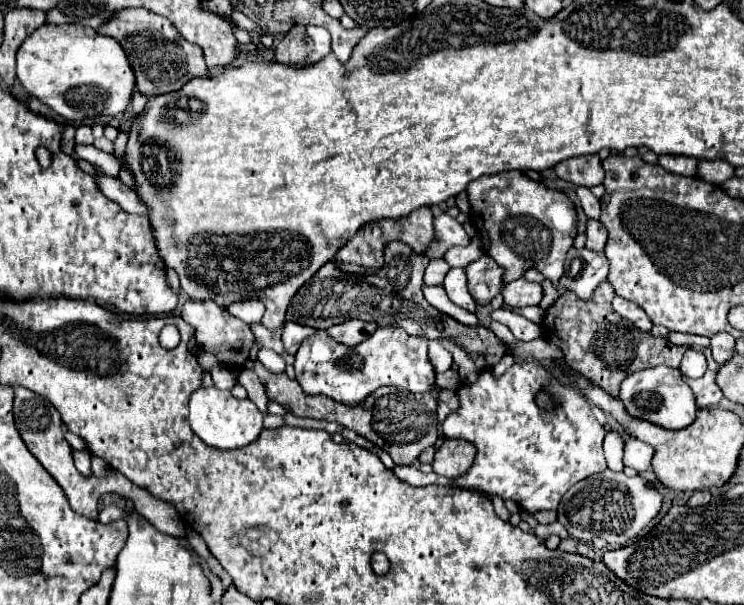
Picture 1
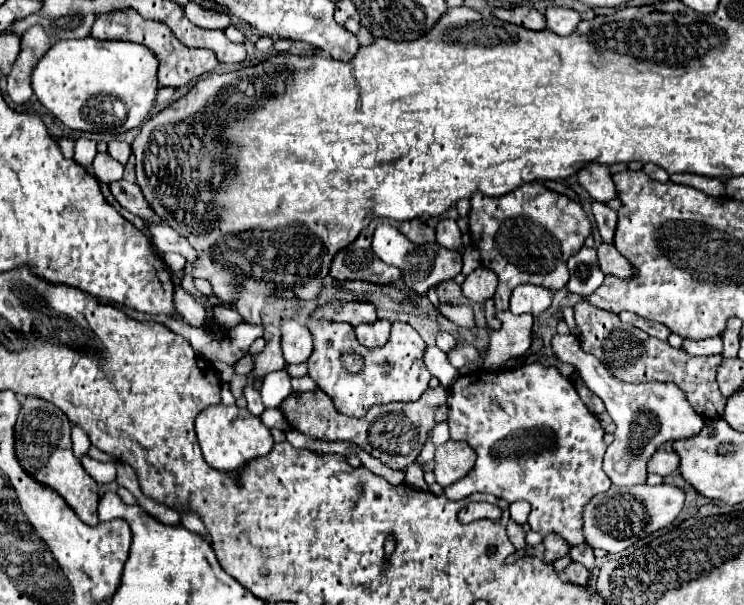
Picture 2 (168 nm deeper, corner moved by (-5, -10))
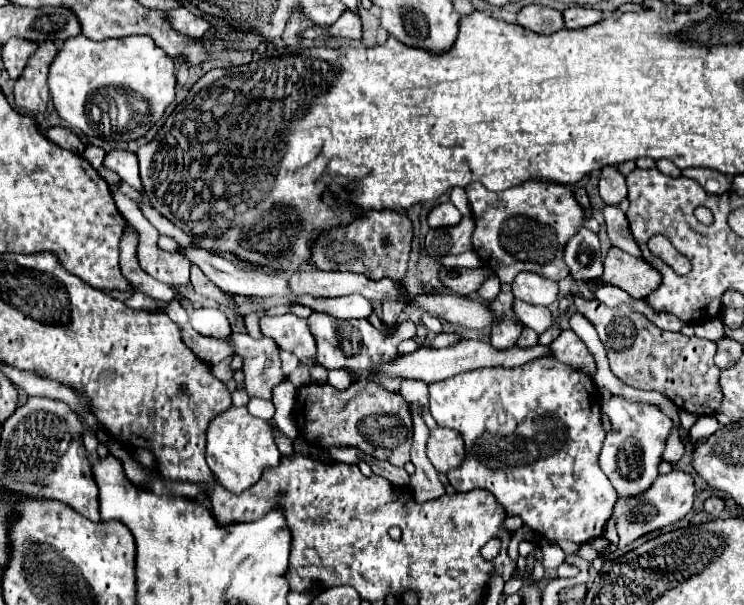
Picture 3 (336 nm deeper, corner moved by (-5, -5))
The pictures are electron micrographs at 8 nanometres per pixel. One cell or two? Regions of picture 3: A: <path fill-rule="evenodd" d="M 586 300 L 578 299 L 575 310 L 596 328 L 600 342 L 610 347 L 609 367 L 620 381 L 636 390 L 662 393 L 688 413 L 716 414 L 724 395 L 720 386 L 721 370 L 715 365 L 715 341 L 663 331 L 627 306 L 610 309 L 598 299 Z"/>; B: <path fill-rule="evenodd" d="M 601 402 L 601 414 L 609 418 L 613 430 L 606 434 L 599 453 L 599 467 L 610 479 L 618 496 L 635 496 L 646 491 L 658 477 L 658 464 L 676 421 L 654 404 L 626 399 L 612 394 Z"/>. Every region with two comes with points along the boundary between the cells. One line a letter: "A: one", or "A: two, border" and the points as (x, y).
A: one
B: one

